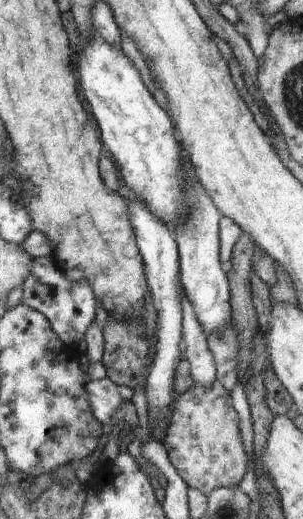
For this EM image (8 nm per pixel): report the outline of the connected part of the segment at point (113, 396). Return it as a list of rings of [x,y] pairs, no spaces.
[[[109,378],[91,380],[84,387],[93,415],[102,423],[110,423],[115,410],[127,402],[119,395],[119,387]]]

